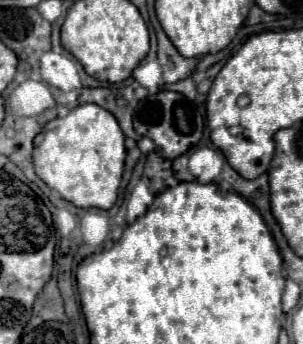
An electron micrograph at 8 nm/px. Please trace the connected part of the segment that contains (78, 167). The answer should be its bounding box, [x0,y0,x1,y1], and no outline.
[34,105,126,209]

